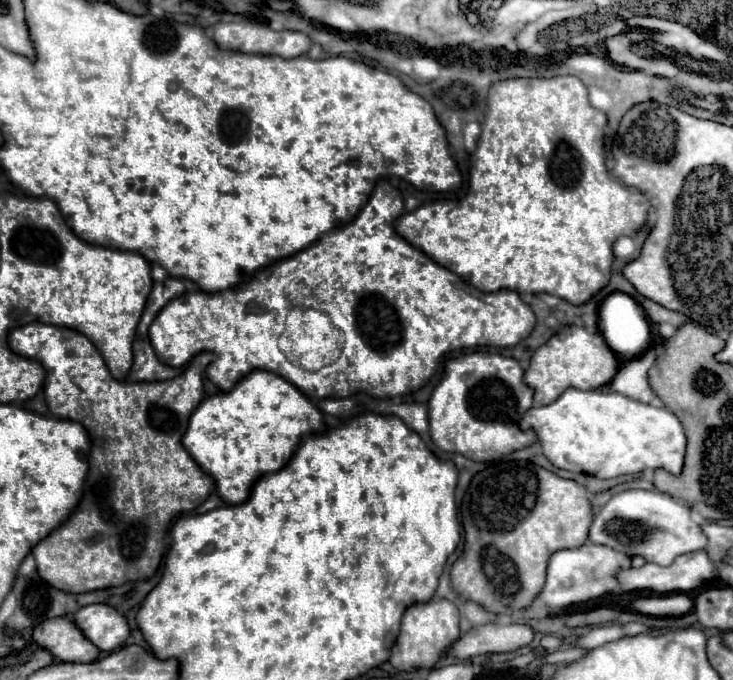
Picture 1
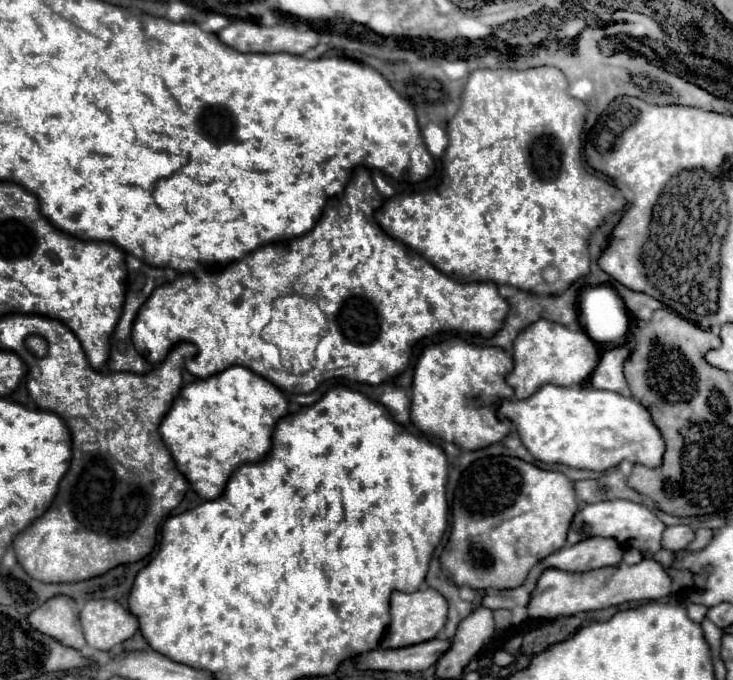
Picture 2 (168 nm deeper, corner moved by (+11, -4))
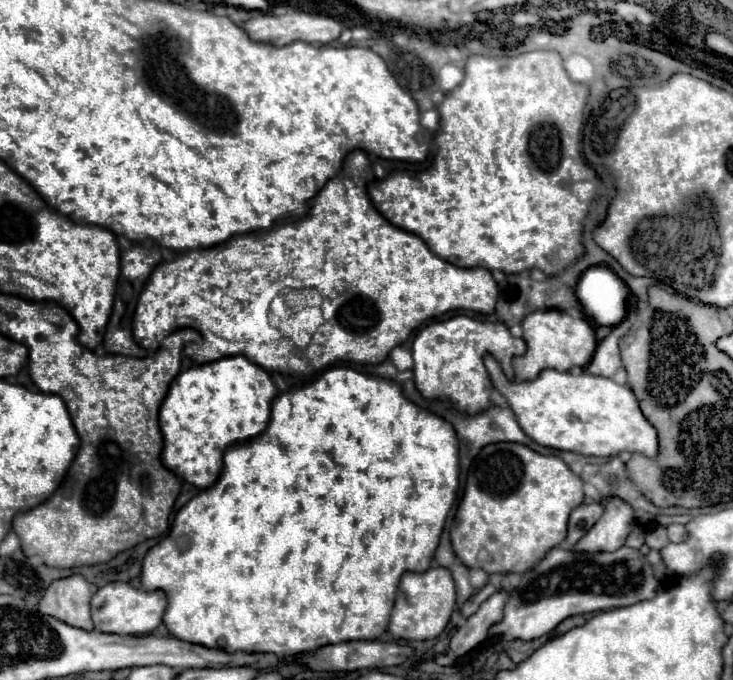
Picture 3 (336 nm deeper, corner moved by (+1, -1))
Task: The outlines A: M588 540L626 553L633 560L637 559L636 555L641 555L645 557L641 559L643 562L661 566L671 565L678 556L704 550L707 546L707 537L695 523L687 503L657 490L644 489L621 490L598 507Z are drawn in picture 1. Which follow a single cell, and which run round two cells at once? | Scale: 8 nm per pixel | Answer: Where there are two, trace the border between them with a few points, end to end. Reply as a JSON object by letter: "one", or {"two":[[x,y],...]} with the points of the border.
{"A":"one"}

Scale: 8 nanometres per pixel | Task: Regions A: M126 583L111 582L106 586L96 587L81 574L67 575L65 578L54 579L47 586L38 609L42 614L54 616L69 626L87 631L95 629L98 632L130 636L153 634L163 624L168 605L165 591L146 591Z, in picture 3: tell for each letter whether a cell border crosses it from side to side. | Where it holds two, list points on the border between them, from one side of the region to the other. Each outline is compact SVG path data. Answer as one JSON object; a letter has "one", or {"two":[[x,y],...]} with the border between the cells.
{"A":{"two":[[97,587],[90,599],[90,616],[93,628]]}}

